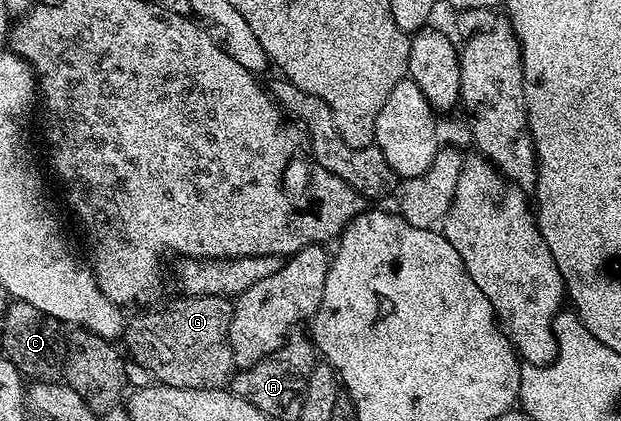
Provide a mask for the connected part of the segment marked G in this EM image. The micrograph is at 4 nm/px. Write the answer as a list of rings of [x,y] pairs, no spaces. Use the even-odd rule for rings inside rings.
[[[220,296],[179,297],[179,302],[170,302],[163,310],[150,308],[138,312],[126,323],[124,343],[129,357],[136,364],[143,365],[155,383],[172,388],[200,388],[201,390],[221,390],[229,387],[235,373],[234,357],[230,347],[230,321],[234,302]]]

